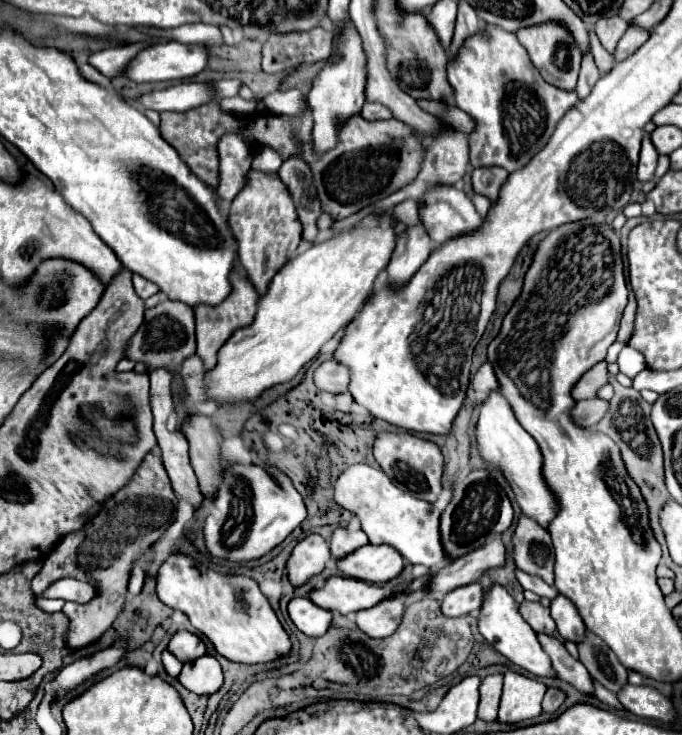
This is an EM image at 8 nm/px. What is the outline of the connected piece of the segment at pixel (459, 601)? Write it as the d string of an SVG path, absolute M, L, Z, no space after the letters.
M475 582L449 592L441 604L441 610L447 616L467 616L479 610L481 602L483 602L483 586Z

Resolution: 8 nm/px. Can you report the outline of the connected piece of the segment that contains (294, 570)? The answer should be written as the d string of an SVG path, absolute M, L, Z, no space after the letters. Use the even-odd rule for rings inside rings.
M309 534L305 540L301 540L289 560L287 560L287 578L289 582L299 588L307 584L313 576L321 574L325 570L329 554L329 542L317 534Z

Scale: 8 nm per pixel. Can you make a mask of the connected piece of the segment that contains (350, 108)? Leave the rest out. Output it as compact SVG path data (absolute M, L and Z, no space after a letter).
M349 20L343 28L333 30L333 54L339 56L339 60L329 62L323 66L321 74L313 80L313 90L309 90L307 100L313 110L313 144L317 152L327 152L337 144L337 130L339 126L349 120L353 114L361 110L365 104L365 50L361 46L361 36L357 34L355 24Z

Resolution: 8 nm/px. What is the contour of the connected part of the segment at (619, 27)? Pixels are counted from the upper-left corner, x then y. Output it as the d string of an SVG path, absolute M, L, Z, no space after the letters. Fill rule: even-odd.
M613 16L613 18L599 18L595 24L595 32L603 44L603 48L609 54L615 54L617 42L621 40L621 36L625 34L625 30L629 28L629 24L623 22L623 18Z

